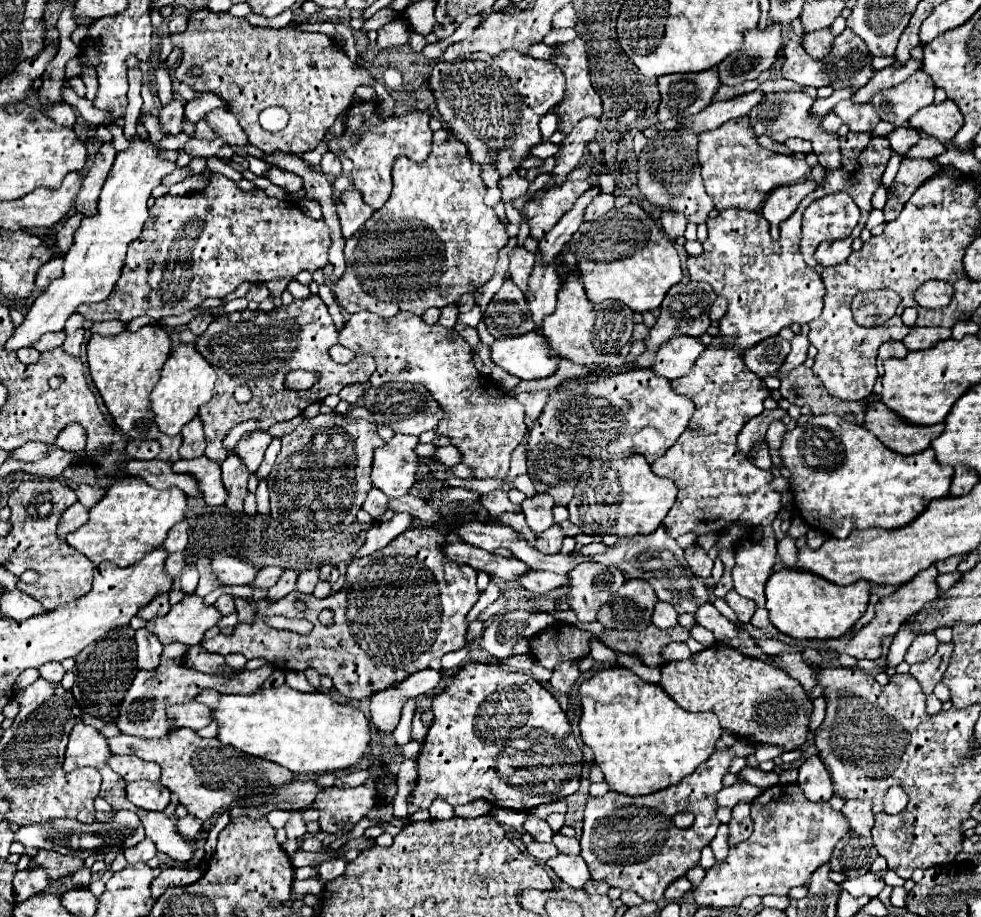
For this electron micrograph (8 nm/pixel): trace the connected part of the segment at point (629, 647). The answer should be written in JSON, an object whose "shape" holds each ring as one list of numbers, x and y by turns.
{"shape":[[649,626,641,632,635,630,607,630,599,636,605,646,615,652,625,654,639,654,643,664,659,666,661,664,661,648,669,642,685,642,689,638,689,630,675,626,671,630,659,630,657,626]]}

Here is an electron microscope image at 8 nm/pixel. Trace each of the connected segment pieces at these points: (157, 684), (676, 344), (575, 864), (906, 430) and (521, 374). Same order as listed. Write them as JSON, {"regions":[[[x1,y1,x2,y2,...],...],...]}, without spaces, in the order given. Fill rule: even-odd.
{"regions":[[[169,642,163,646,161,662,155,670,139,670,137,672,131,688,127,690,127,696,121,704,121,712,117,718,117,728,123,734,141,736,141,738,161,738,173,728,173,720,167,716,167,706,173,706,173,702,193,702,197,698,197,694,205,688,215,688,221,694,255,694,273,672,273,666,267,664,257,670,241,670,235,676,205,674,205,672,185,666,187,650,189,650,187,644]],[[673,338,663,344,653,370,667,380,677,380,687,374,695,360,705,352,705,344,699,338]],[[559,854,555,858,549,858,545,862,549,868,555,870,555,874,573,888,585,888,585,884,591,880,591,874,587,870,587,864,581,856,567,856]],[[871,394,867,400,865,428,869,428,889,450,899,454,915,454,925,450,931,440,945,430,943,424,919,426,905,422,899,418,899,414,887,410,887,406,883,406,881,398,875,394]],[[535,330,519,338,495,340,491,358,505,372,521,380,547,378,557,372,561,362,561,356,549,344,549,338]]]}

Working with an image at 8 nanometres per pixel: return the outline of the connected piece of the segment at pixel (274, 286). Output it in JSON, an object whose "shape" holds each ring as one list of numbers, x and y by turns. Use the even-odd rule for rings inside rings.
{"shape":[[284,278,267,282,266,286,270,292,270,296,273,298,280,298,291,280,292,278]]}

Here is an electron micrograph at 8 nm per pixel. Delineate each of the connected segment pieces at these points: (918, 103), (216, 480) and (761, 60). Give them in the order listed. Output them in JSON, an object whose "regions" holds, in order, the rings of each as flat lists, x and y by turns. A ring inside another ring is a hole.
{"regions":[[[917,70,905,82,881,90,871,104,881,120,891,122,893,126,903,126,917,110,933,102,933,92,935,84,931,78,923,70]],[[199,456,193,460,179,460,173,464,175,472,189,472,199,480,199,490,205,494,205,502,211,506,225,504,229,494,221,482,221,466,219,462]],[[777,24,769,26,765,32,759,32,759,30,747,32,745,34,745,50,729,54,717,66,721,84,725,84,725,86,737,86,737,84,743,84,747,80,755,80,763,70,771,68,771,64,775,62,775,56,779,54,779,46,783,46,783,38,781,38,781,28]]]}

